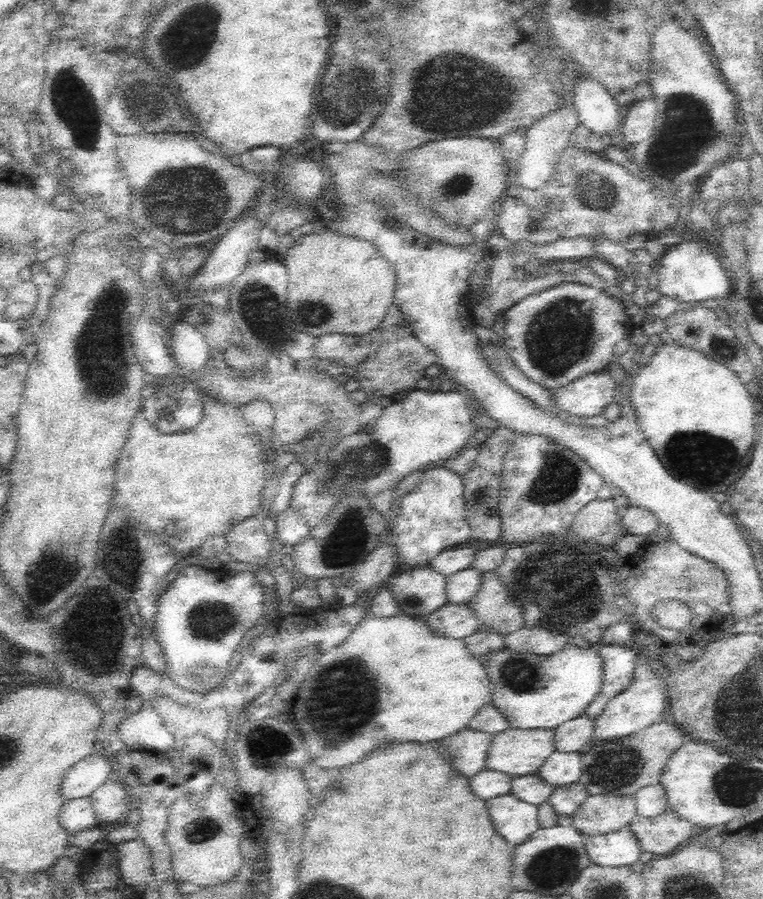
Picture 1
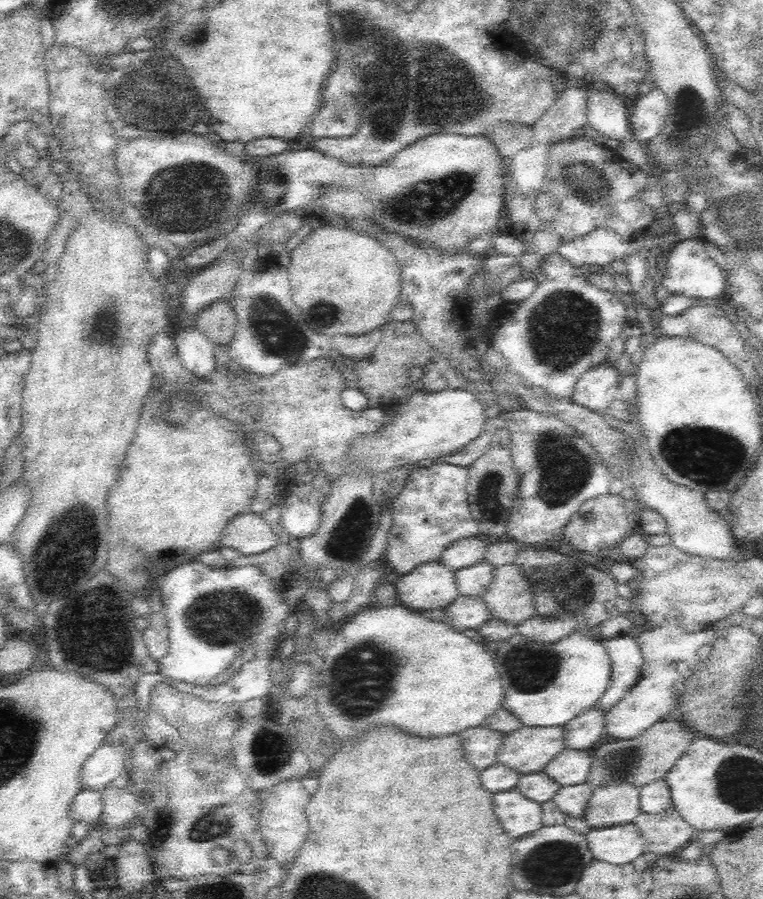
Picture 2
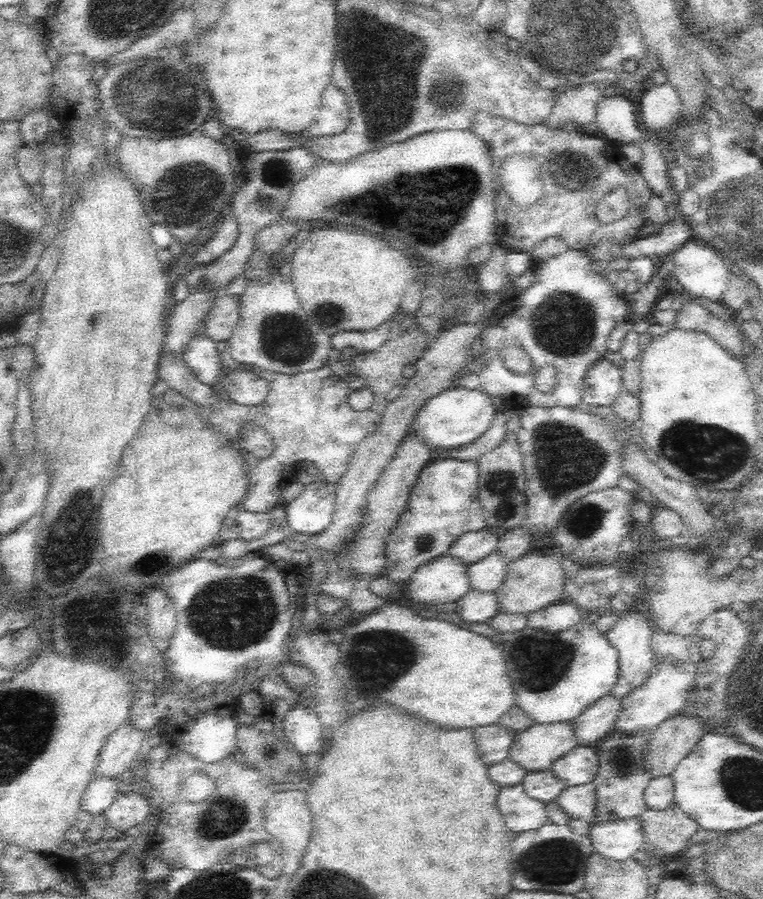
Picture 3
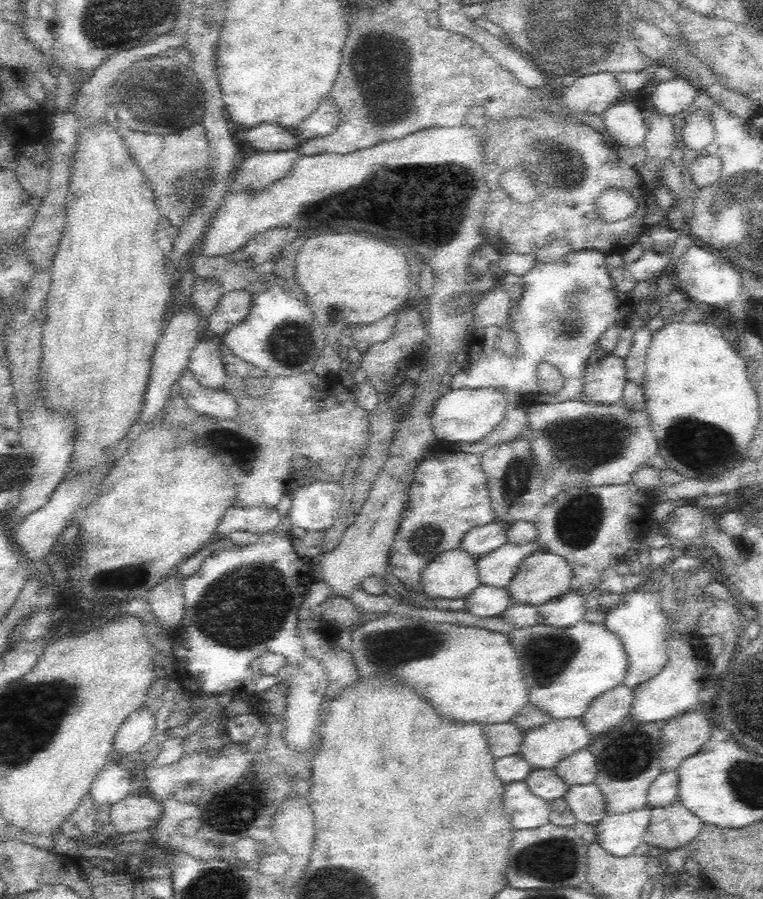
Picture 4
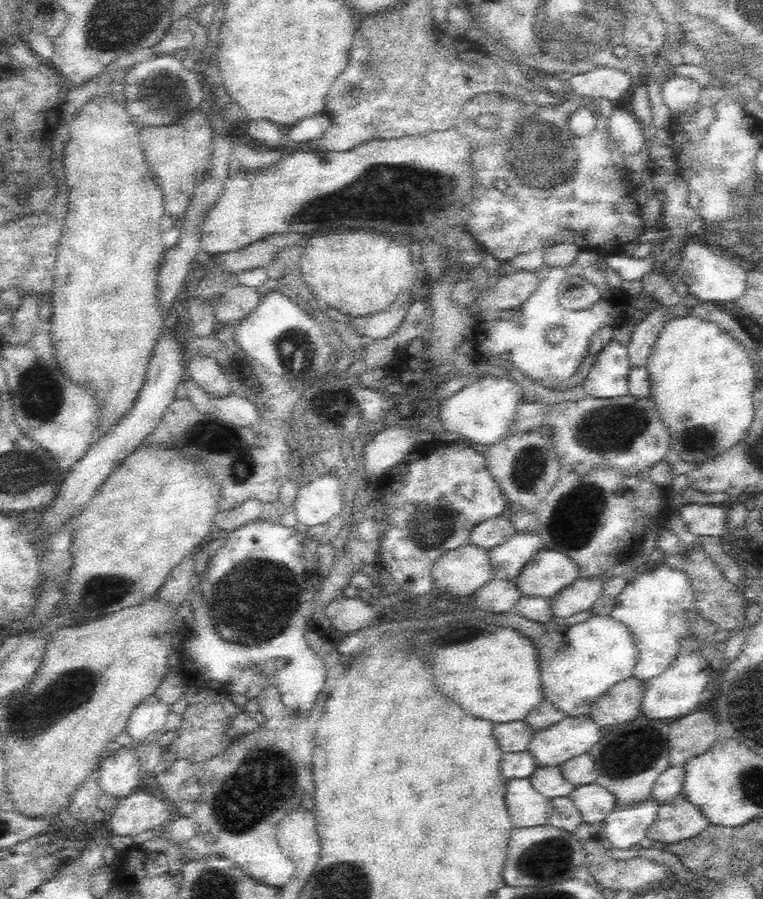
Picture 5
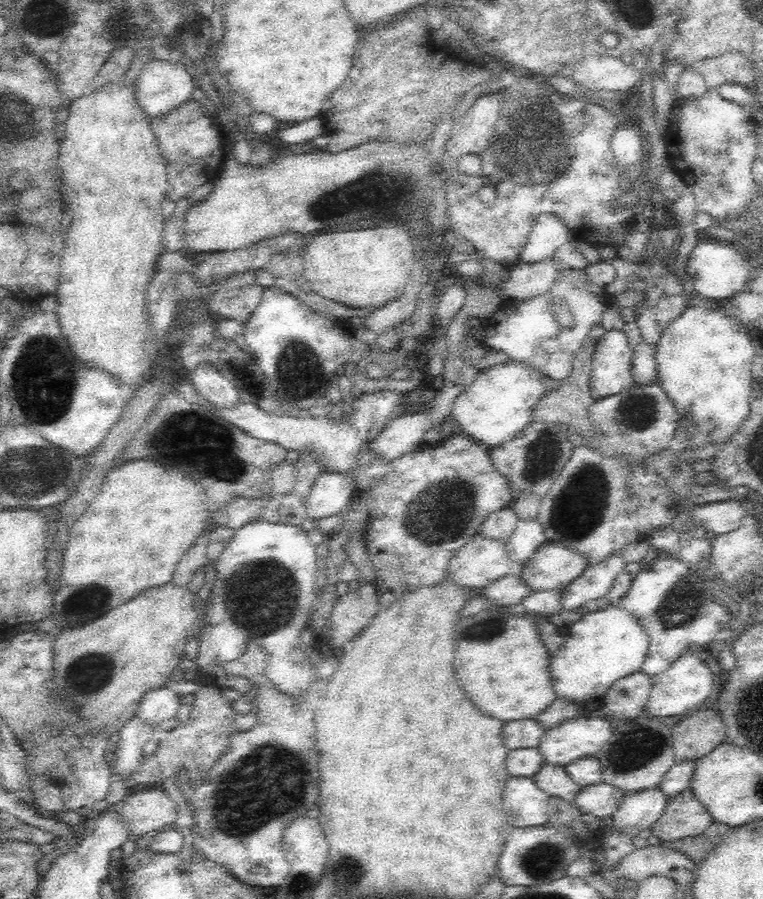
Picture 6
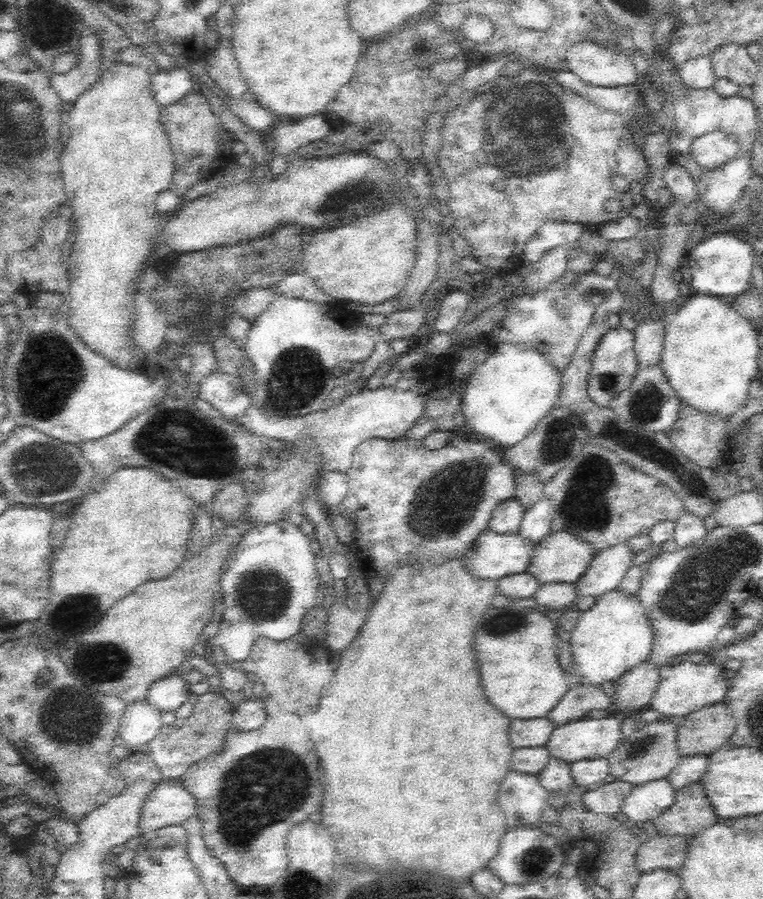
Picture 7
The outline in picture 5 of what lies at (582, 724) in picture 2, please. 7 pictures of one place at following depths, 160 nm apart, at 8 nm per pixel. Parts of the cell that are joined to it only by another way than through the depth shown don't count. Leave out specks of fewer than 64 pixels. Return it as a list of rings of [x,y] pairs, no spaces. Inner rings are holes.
[[[633,676],[609,688],[590,706],[589,715],[600,728],[632,722],[644,698],[644,683]]]

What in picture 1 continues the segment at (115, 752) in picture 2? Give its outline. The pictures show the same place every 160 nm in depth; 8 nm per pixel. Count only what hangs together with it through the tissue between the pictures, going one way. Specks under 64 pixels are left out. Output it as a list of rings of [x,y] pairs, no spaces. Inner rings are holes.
[[[90,753],[73,764],[62,778],[60,793],[66,800],[90,797],[92,792],[115,773],[113,760],[100,753]]]

